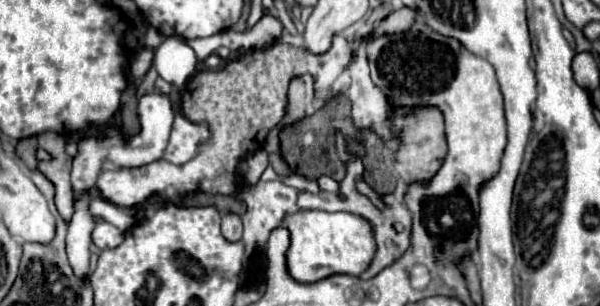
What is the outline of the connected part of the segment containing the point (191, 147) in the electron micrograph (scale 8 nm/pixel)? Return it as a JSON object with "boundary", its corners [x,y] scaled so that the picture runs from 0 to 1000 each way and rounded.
{"boundary":[[[293,373],[283,464],[273,497],[273,523],[280,523],[283,536],[310,536],[313,523],[320,523],[320,510],[327,510],[330,471],[343,458],[340,438],[347,438],[343,405],[327,412],[313,399],[307,379]]]}

